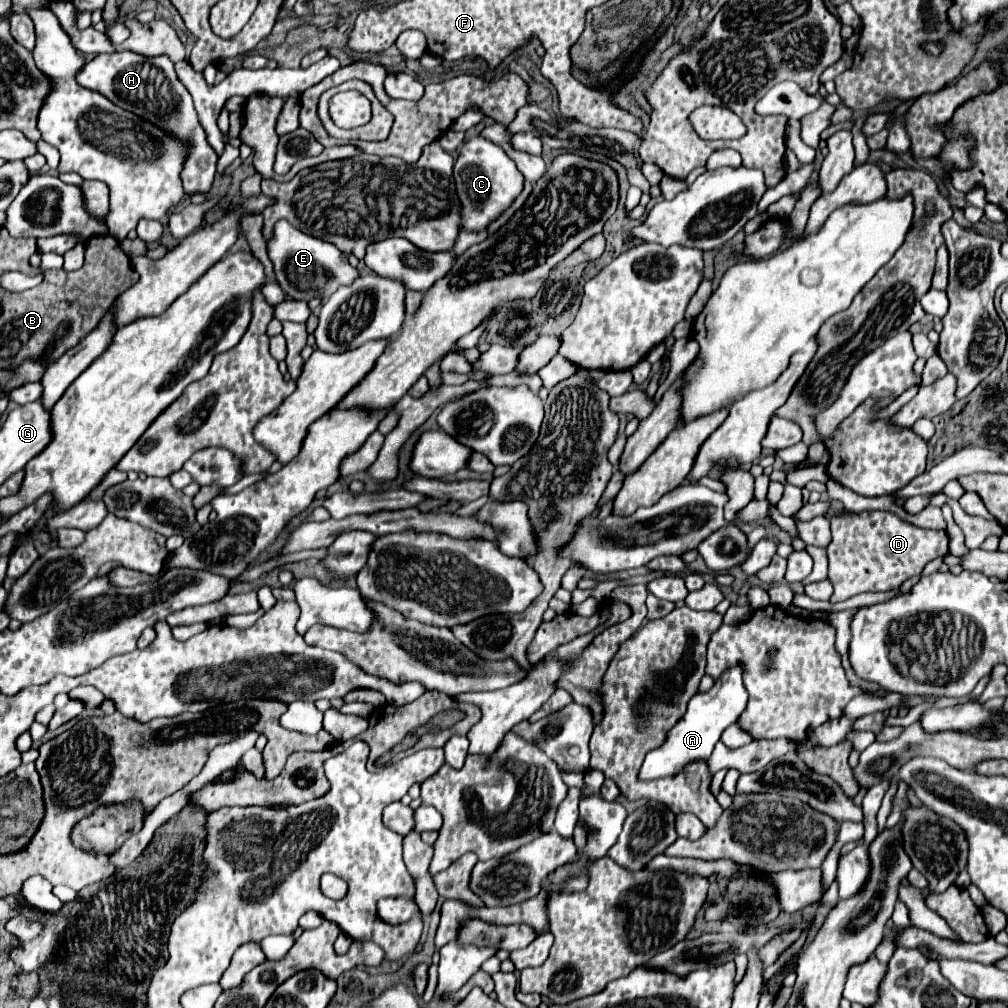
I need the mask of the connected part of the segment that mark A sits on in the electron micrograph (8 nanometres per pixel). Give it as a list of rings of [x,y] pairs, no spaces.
[[[732,667],[726,671],[726,675],[722,675],[720,679],[714,681],[714,687],[710,691],[698,693],[696,697],[690,699],[688,711],[670,729],[666,741],[646,755],[638,777],[642,781],[664,779],[664,777],[678,775],[684,767],[688,767],[696,761],[708,761],[708,757],[712,755],[714,745],[720,741],[724,729],[738,721],[740,713],[746,709],[746,703],[748,703],[748,693],[742,683],[742,669]]]

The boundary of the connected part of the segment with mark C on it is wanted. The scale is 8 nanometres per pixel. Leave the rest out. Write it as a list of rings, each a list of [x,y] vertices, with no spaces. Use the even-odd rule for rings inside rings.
[[[472,137],[464,141],[454,165],[454,181],[456,181],[456,193],[462,205],[460,229],[464,231],[486,229],[514,203],[514,199],[524,189],[524,175],[520,175],[516,163],[508,157],[508,153],[500,145],[484,137]]]

